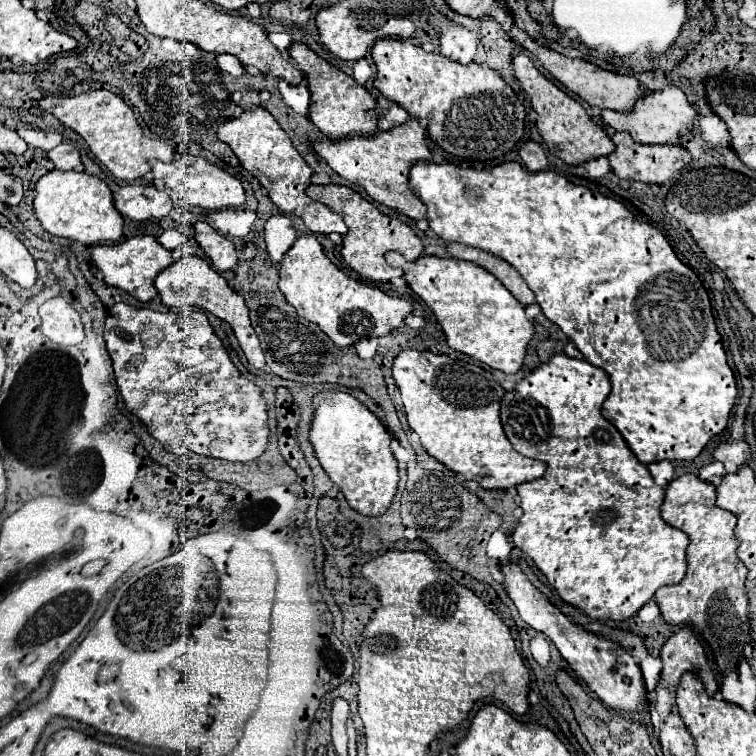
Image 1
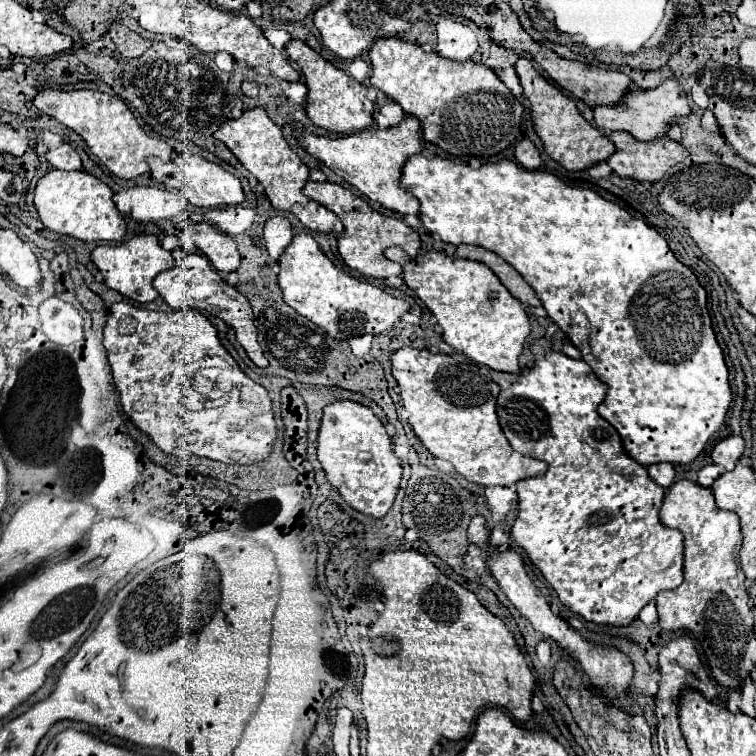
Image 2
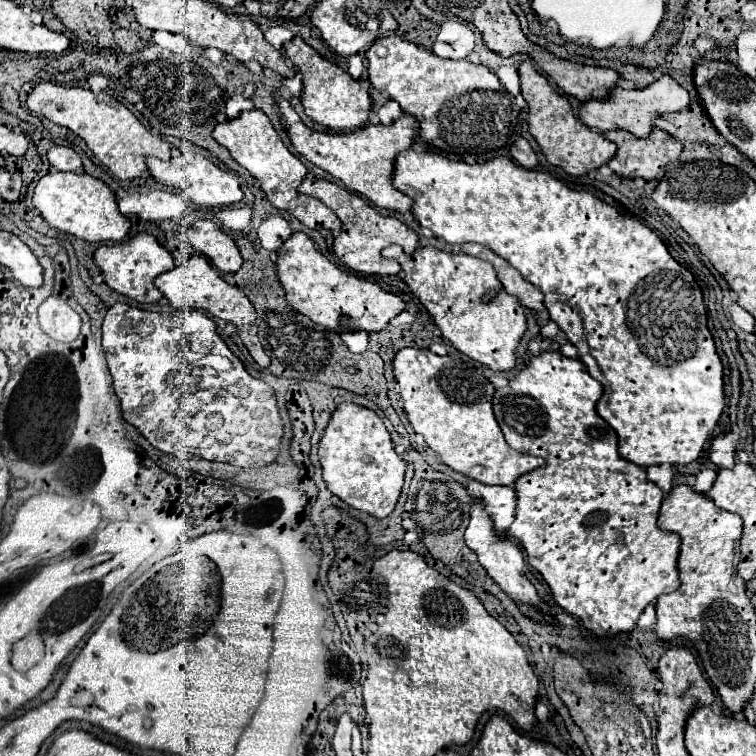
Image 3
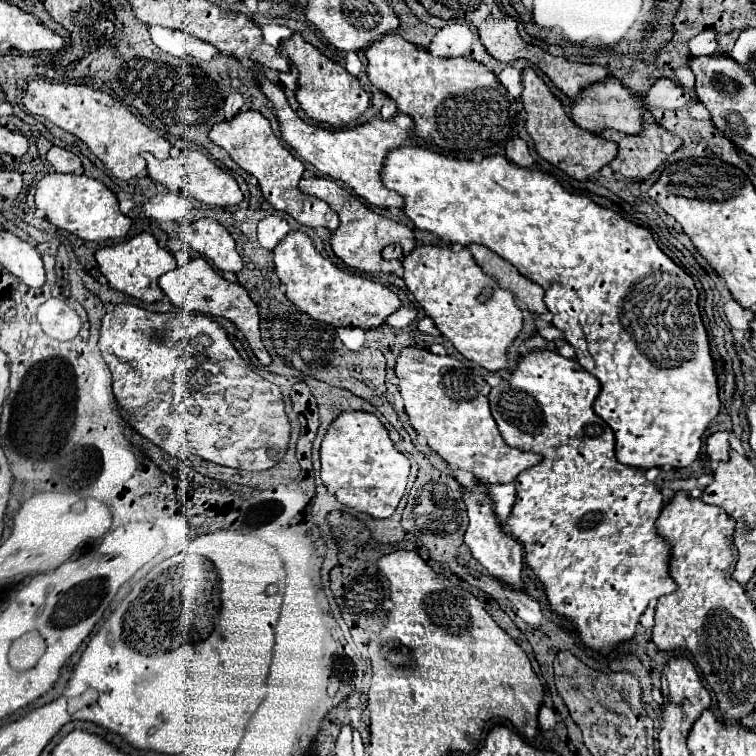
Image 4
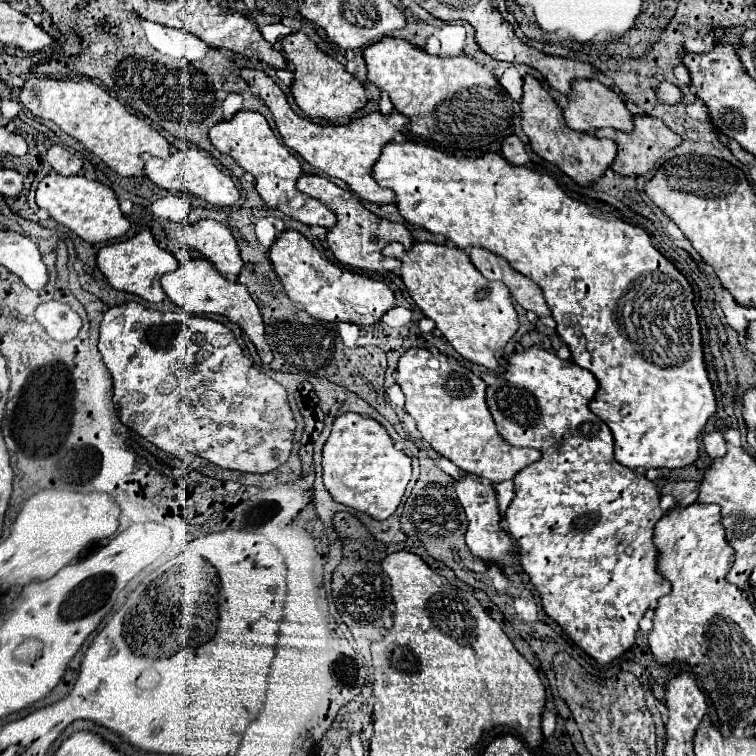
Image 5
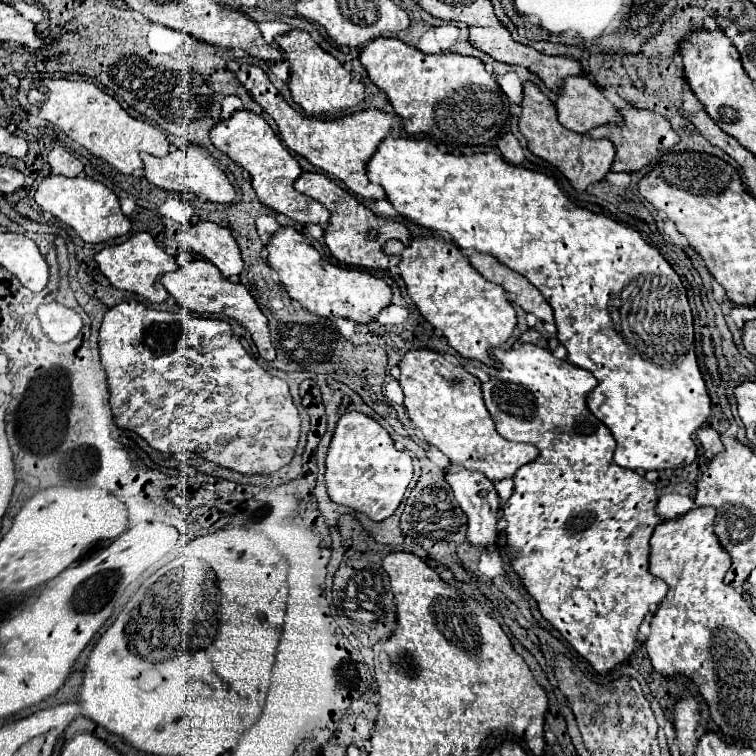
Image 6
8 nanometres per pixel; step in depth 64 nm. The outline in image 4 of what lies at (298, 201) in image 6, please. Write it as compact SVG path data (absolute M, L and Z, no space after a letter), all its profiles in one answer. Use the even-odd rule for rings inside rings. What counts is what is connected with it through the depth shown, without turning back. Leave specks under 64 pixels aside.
M256 110L240 112L232 120L214 124L208 136L214 144L222 146L240 168L244 168L248 174L258 178L260 190L262 190L264 198L270 202L270 206L274 206L276 210L288 212L298 224L308 226L308 228L324 226L330 232L334 232L340 226L340 218L330 210L330 206L326 206L322 200L306 196L298 190L298 182L304 174L304 164L298 158L294 158L280 144L270 122L260 112L256 112Z

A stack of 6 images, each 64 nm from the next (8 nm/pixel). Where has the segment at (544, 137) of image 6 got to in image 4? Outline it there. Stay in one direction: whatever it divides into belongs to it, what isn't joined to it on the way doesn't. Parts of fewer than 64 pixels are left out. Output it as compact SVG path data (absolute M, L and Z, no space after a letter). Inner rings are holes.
M524 68L522 70L522 96L520 100L524 102L526 108L526 130L532 136L536 144L536 152L548 160L552 166L564 170L568 176L576 180L586 180L592 174L596 174L602 166L610 164L616 156L616 144L592 134L588 130L582 130L574 124L570 114L564 110L564 104L550 92L546 82L534 72L534 68Z

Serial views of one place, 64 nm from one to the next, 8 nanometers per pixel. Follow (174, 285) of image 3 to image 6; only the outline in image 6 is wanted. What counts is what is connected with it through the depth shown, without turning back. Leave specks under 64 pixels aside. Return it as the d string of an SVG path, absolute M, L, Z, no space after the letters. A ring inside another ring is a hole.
M192 260L186 266L176 268L174 272L162 276L162 286L166 286L168 294L174 296L176 302L182 304L188 312L194 312L194 314L218 314L218 316L228 316L228 318L236 320L238 324L242 324L252 334L252 340L254 340L262 360L272 362L276 358L276 352L274 352L272 342L270 342L268 320L260 312L258 304L254 302L254 298L250 296L246 286L242 286L240 282L234 284L228 278L224 278L218 272L218 268L214 268L214 264L210 264L208 260Z

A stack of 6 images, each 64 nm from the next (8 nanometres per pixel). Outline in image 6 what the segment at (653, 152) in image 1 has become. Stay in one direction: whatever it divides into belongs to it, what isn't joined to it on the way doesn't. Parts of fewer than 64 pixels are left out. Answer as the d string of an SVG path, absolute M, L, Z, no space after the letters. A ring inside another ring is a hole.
M622 108L622 116L624 116L622 126L608 124L608 126L598 126L588 132L592 138L608 138L614 142L616 158L612 164L612 172L638 172L650 166L652 162L656 162L664 154L664 150L672 148L680 140L678 134L670 128L670 124L652 110L640 110L640 108L624 110Z

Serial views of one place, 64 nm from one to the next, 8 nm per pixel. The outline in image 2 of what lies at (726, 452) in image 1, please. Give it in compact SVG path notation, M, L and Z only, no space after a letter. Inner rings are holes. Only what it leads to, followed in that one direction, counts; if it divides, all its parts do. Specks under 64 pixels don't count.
M730 436L730 438L724 438L720 440L714 450L712 450L712 460L716 464L722 464L726 470L732 470L734 464L742 458L744 454L744 440L742 436Z

